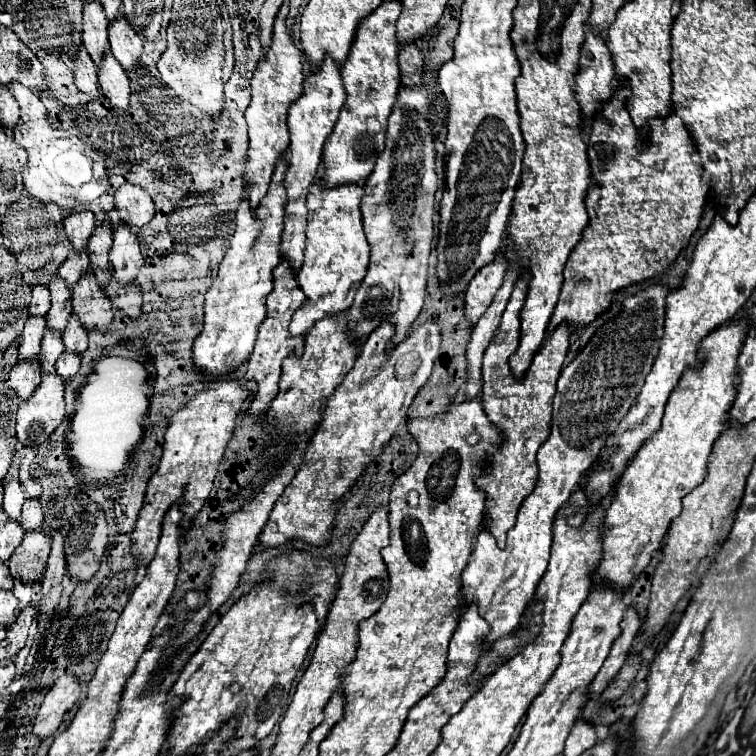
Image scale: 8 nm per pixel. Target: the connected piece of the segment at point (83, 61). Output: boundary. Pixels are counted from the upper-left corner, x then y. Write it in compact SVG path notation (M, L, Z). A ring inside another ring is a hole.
M81 47L79 55L75 57L75 85L85 95L99 95L99 79L97 79L97 65L91 61L85 47Z

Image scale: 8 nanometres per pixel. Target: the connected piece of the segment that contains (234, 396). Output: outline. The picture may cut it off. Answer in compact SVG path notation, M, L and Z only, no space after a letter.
M213 379L205 381L205 389L197 391L193 399L189 399L169 421L167 433L165 433L165 443L163 443L163 457L159 463L159 469L151 475L147 483L147 495L145 495L145 505L139 513L139 521L133 529L133 553L141 557L141 565L147 565L151 557L155 555L155 545L159 543L159 533L161 533L161 521L167 509L185 499L185 523L183 527L189 525L191 517L203 507L203 503L209 497L211 483L217 475L217 467L223 459L227 441L233 437L235 421L241 409L241 403L249 397L251 393L245 391L239 381L231 379Z

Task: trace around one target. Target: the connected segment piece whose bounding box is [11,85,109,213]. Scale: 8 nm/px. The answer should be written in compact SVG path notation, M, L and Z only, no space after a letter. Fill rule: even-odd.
M11 85L11 89L21 107L21 117L13 129L13 137L15 143L21 145L29 155L29 163L23 173L23 185L27 193L41 203L59 205L67 213L83 205L85 199L101 197L109 187L109 175L103 167L103 157L91 147L83 147L85 143L79 141L79 137L69 137L69 131L53 127L47 109L31 89L23 85Z

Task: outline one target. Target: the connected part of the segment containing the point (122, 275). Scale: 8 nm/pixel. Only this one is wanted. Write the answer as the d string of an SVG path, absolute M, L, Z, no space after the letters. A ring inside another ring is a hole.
M121 225L115 229L109 261L113 265L113 277L125 285L135 281L141 265L145 263L139 251L137 235L127 225Z

